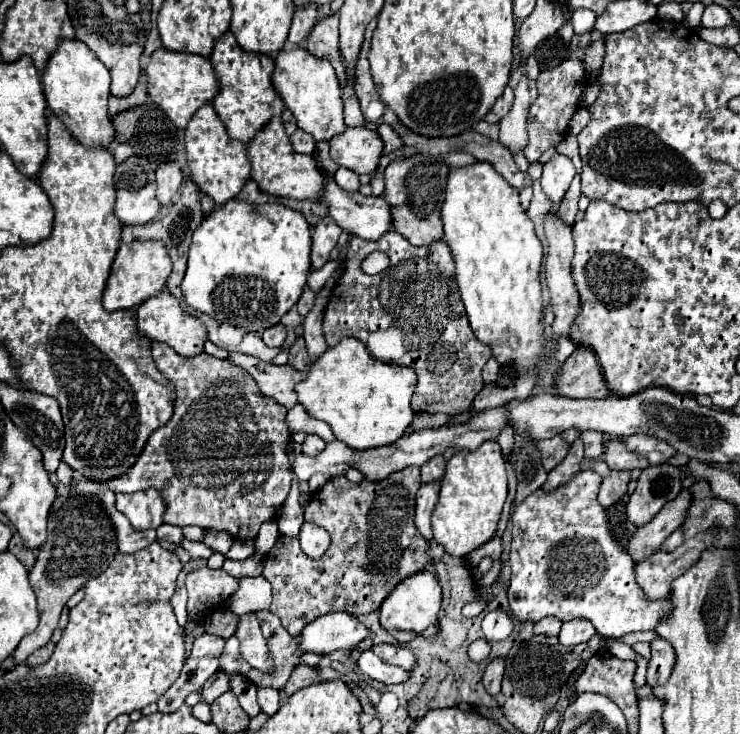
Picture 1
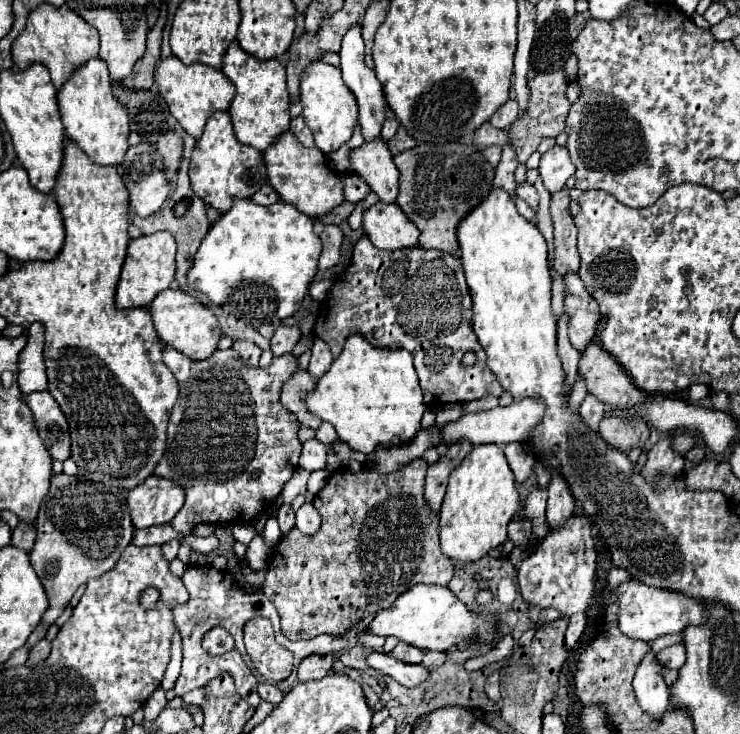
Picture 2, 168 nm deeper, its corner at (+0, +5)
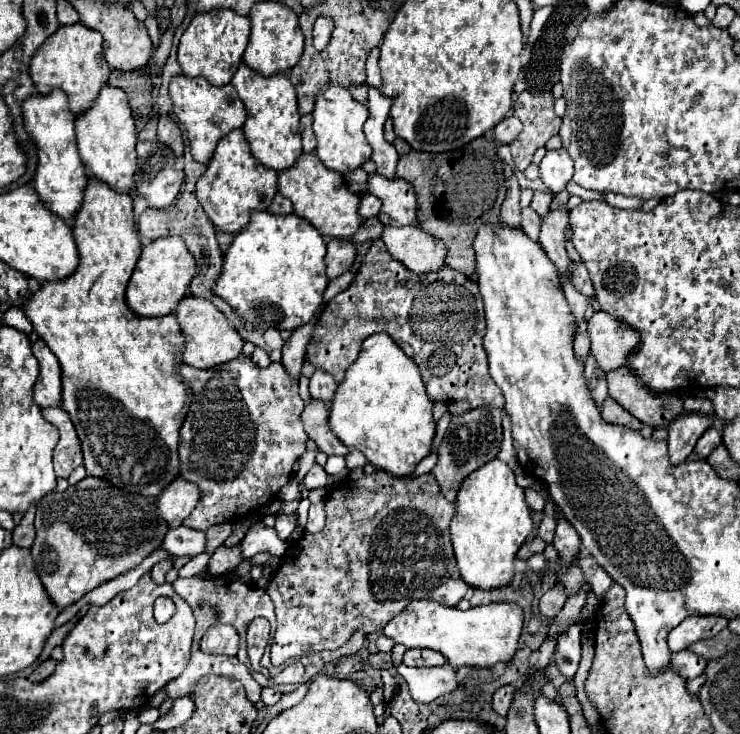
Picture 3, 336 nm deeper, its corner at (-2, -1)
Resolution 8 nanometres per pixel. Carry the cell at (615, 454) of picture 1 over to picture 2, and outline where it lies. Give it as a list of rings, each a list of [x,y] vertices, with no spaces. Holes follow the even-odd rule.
[[[608,412],[600,422],[600,436],[606,438],[606,444],[610,444],[612,448],[628,452],[636,446],[644,448],[650,430],[646,428],[644,422],[636,422],[636,424],[624,422],[620,420],[618,412]]]

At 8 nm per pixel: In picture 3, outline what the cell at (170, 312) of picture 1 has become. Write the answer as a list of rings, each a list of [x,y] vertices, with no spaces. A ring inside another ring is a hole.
[[[186,296],[178,304],[174,314],[176,314],[178,324],[180,324],[184,338],[186,338],[186,346],[182,350],[184,364],[194,366],[194,368],[214,368],[214,366],[230,362],[242,354],[244,338],[236,332],[232,322],[210,300]]]

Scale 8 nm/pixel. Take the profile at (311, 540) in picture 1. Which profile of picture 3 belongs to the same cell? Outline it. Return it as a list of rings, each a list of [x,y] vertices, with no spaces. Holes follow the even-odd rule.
[[[324,502],[312,504],[310,512],[308,512],[308,524],[306,524],[306,532],[320,532],[326,524],[326,510],[324,510]]]

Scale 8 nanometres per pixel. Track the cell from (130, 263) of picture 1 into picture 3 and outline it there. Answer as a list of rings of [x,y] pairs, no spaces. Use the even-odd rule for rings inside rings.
[[[166,236],[150,242],[142,248],[142,256],[134,268],[134,274],[128,282],[126,302],[132,312],[138,316],[166,316],[172,314],[178,302],[186,296],[188,286],[196,274],[196,260],[188,252],[180,236]]]

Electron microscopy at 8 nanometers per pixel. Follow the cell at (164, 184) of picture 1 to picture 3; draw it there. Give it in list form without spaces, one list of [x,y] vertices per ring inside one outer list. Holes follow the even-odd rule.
[[[160,116],[158,118],[158,140],[164,142],[174,150],[176,156],[182,156],[182,130],[170,116]]]

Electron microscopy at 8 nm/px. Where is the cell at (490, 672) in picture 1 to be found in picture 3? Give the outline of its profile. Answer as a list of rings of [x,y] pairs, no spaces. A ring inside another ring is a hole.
[[[502,686],[502,688],[494,694],[492,706],[494,706],[494,710],[496,710],[500,716],[506,716],[506,714],[508,714],[510,704],[512,704],[512,698],[514,698],[514,692],[516,692],[514,686]]]

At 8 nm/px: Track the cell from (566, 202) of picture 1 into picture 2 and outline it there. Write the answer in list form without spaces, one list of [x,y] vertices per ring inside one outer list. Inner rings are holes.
[[[562,188],[560,192],[552,194],[552,204],[550,204],[552,222],[554,222],[554,244],[556,244],[552,266],[558,274],[564,274],[568,270],[578,272],[578,264],[580,264],[580,256],[576,250],[574,218],[568,210],[570,200],[572,200],[570,188]]]

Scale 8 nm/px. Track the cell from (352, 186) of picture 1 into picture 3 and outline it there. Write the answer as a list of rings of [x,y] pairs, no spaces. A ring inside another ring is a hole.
[[[366,194],[366,196],[362,196],[362,202],[360,202],[360,210],[358,212],[360,212],[362,218],[374,218],[374,216],[378,216],[380,206],[382,206],[382,202],[376,196]]]

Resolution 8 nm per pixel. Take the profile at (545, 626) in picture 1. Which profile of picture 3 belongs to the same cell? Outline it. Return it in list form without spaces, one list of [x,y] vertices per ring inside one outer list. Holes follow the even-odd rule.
[[[552,586],[544,592],[544,596],[540,598],[540,616],[542,618],[556,618],[558,612],[562,610],[566,602],[566,594],[564,590],[560,590],[560,586]]]

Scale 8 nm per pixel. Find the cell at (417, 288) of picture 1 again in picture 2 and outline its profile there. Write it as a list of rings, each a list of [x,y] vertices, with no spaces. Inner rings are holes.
[[[362,236],[354,246],[352,264],[348,270],[334,282],[330,298],[326,298],[320,306],[314,334],[326,340],[332,354],[338,356],[344,340],[350,334],[362,334],[372,346],[388,348],[388,350],[408,350],[414,356],[414,366],[420,378],[420,386],[424,392],[424,402],[428,406],[440,404],[466,404],[470,400],[482,398],[484,394],[500,396],[502,386],[496,376],[490,372],[486,364],[486,352],[478,344],[478,338],[472,330],[472,300],[466,288],[464,272],[460,258],[442,250],[422,250],[422,248],[400,248],[400,250],[380,250]],[[474,350],[478,362],[470,368],[462,368],[460,360],[464,352]]]

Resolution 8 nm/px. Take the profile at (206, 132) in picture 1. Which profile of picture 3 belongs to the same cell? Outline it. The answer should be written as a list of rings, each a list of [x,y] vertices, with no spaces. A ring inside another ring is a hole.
[[[232,130],[218,142],[218,148],[208,164],[206,174],[196,182],[196,196],[204,206],[210,222],[226,234],[238,234],[248,226],[252,210],[268,210],[272,198],[278,192],[278,174],[264,168],[250,154],[250,146],[242,130]]]

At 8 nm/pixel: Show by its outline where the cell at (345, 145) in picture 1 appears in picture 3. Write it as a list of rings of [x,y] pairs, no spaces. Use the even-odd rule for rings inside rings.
[[[372,174],[368,180],[370,194],[378,196],[382,200],[382,210],[378,214],[378,220],[384,226],[418,226],[418,202],[414,188],[400,180],[386,180],[380,174]]]

